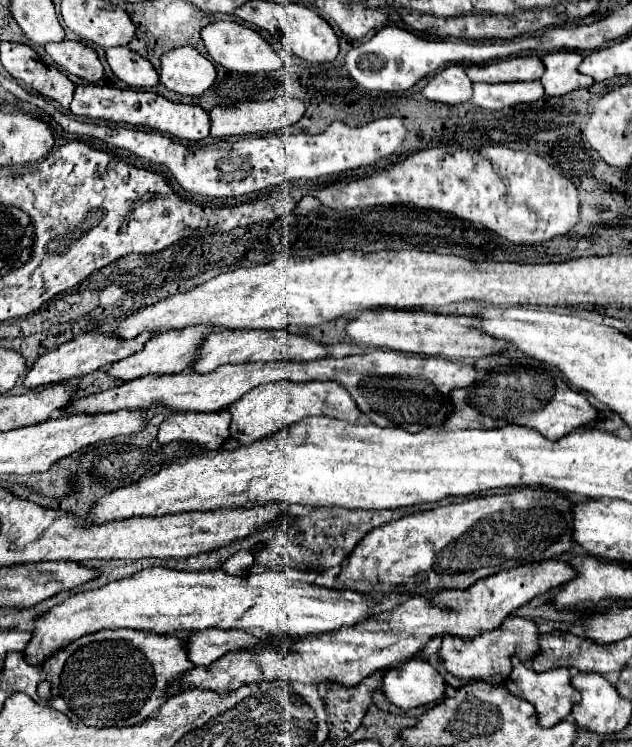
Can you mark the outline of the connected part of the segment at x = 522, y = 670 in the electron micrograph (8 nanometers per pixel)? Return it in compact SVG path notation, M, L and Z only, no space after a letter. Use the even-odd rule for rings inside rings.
M512 657L512 673L506 679L506 687L514 695L530 701L536 707L540 725L544 725L544 727L552 727L554 723L560 723L564 717L568 717L572 713L572 707L580 701L580 691L576 691L576 687L572 685L568 667L536 673L534 669L526 667L518 657Z

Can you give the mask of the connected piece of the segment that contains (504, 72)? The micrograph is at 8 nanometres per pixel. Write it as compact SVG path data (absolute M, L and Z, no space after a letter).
M526 55L506 61L496 61L490 65L470 65L466 75L472 83L514 83L514 81L536 81L544 73L540 57Z

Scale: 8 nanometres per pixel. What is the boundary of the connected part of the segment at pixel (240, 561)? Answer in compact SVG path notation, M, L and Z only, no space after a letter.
M238 551L222 565L222 569L228 571L230 575L242 575L252 567L252 563L254 563L254 559L248 551Z

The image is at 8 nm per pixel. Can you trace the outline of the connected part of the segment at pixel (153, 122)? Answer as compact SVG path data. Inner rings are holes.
M78 85L74 91L74 99L70 103L70 111L78 117L92 117L116 123L130 123L140 127L150 127L162 133L170 133L178 139L200 141L210 133L210 119L202 107L172 103L150 91L132 91L132 89L116 89L108 85Z

